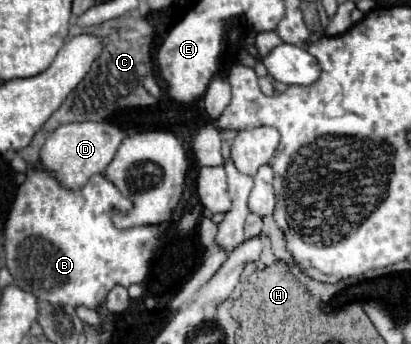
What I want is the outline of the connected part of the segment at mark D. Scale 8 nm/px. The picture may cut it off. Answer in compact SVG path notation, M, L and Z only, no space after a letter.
M72 122L56 128L50 138L46 140L40 160L42 168L56 174L56 178L66 186L68 190L82 188L88 178L96 172L104 172L108 164L112 162L120 142L128 138L128 132L110 124L110 122Z

